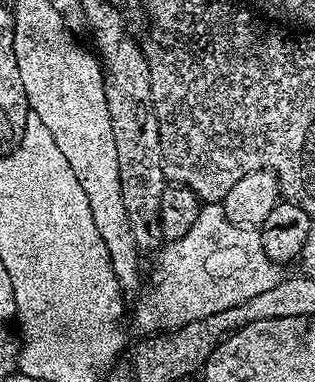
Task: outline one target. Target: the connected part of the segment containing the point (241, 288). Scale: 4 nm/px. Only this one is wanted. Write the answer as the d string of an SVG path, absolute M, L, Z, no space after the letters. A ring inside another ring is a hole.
M202 203L195 226L183 234L183 238L170 240L160 249L161 284L145 296L145 301L137 308L137 324L149 330L165 330L170 326L180 326L192 320L201 320L231 306L239 306L249 298L256 298L279 279L279 265L263 250L261 233L253 226L238 226L225 217L225 209L220 203Z

